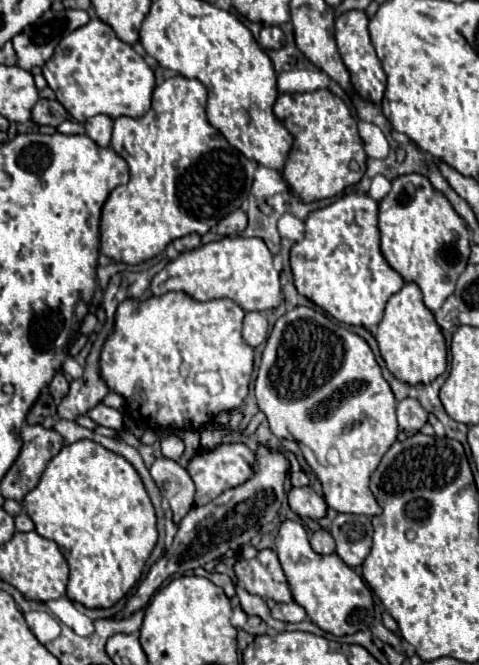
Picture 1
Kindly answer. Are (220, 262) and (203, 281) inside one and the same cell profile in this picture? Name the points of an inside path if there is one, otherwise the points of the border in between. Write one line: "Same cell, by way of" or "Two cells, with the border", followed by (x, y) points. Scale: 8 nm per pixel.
Same cell, by way of (225, 273)

